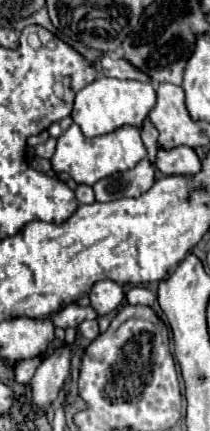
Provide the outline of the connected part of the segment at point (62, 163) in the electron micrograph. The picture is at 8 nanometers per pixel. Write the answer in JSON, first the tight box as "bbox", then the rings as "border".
{"bbox":[51,123,147,185],"border":[[[73,123],[59,139],[57,139],[57,149],[55,155],[51,157],[51,167],[55,173],[67,173],[71,175],[71,179],[75,183],[85,183],[85,185],[93,185],[103,177],[109,177],[113,173],[119,171],[127,171],[131,167],[135,167],[141,159],[147,157],[147,151],[141,143],[139,137],[139,129],[137,127],[121,127],[113,133],[101,135],[101,137],[93,137],[87,139],[81,129]]]}

